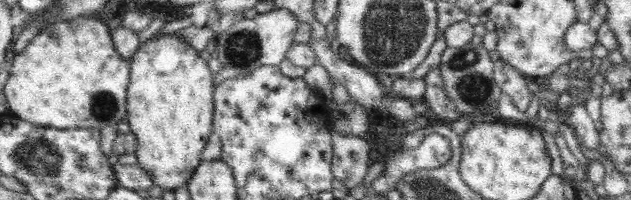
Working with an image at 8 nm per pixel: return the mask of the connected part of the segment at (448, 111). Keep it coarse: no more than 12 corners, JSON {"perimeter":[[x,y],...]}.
{"perimeter":[[438,66],[424,80],[428,114],[445,124],[458,114],[443,90]]}

